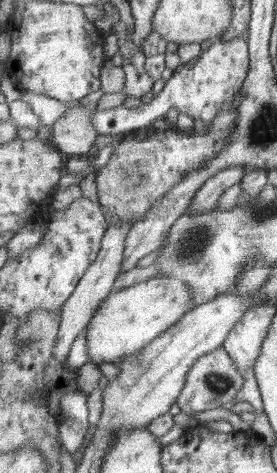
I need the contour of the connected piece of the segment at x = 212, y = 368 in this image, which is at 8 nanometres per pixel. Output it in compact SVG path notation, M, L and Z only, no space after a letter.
M222 346L216 352L212 352L208 356L204 355L192 365L185 387L179 396L178 405L182 412L193 418L196 412L214 410L230 401L235 402L239 399L242 388L244 388L244 372L239 369L234 359Z

